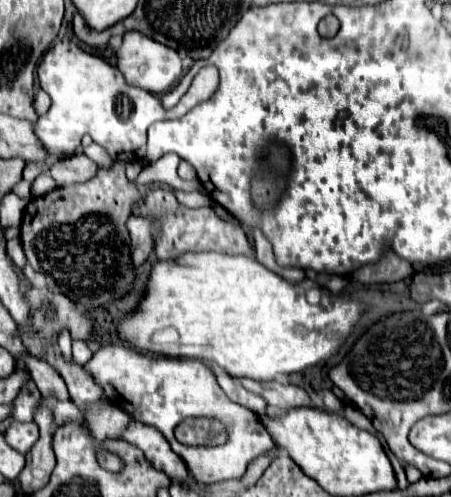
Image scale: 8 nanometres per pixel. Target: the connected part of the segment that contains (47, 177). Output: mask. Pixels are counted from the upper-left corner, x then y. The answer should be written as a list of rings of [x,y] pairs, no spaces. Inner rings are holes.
[[[47,172],[37,177],[37,182],[33,184],[31,190],[33,190],[37,196],[41,196],[41,194],[47,194],[49,190],[53,190],[53,188],[55,188],[55,181],[50,173]]]

